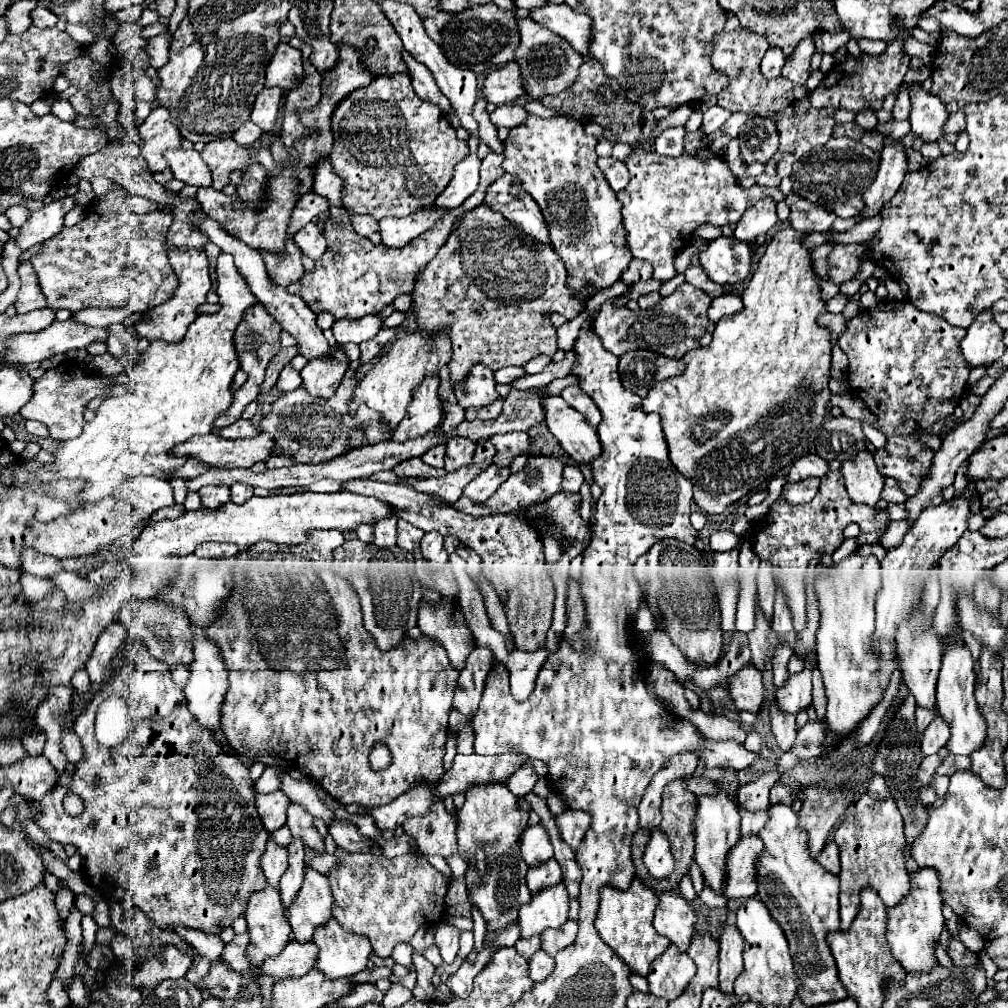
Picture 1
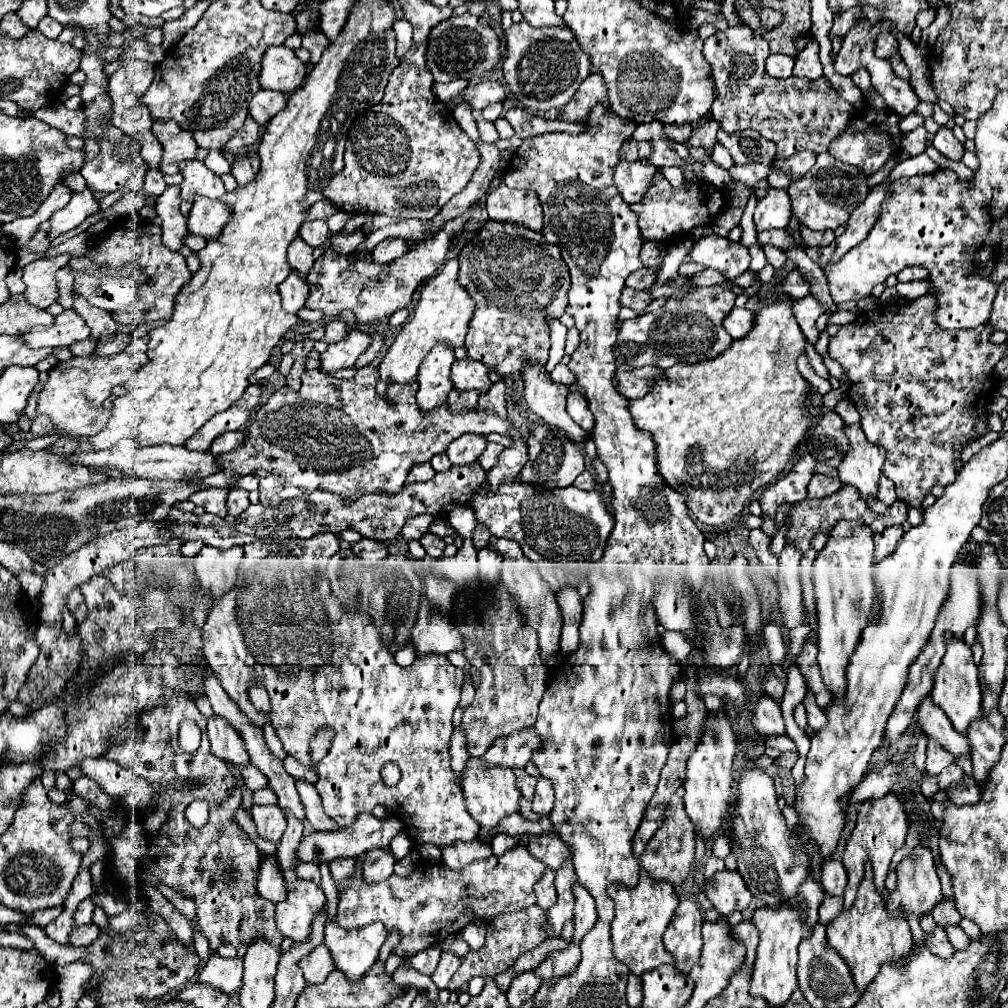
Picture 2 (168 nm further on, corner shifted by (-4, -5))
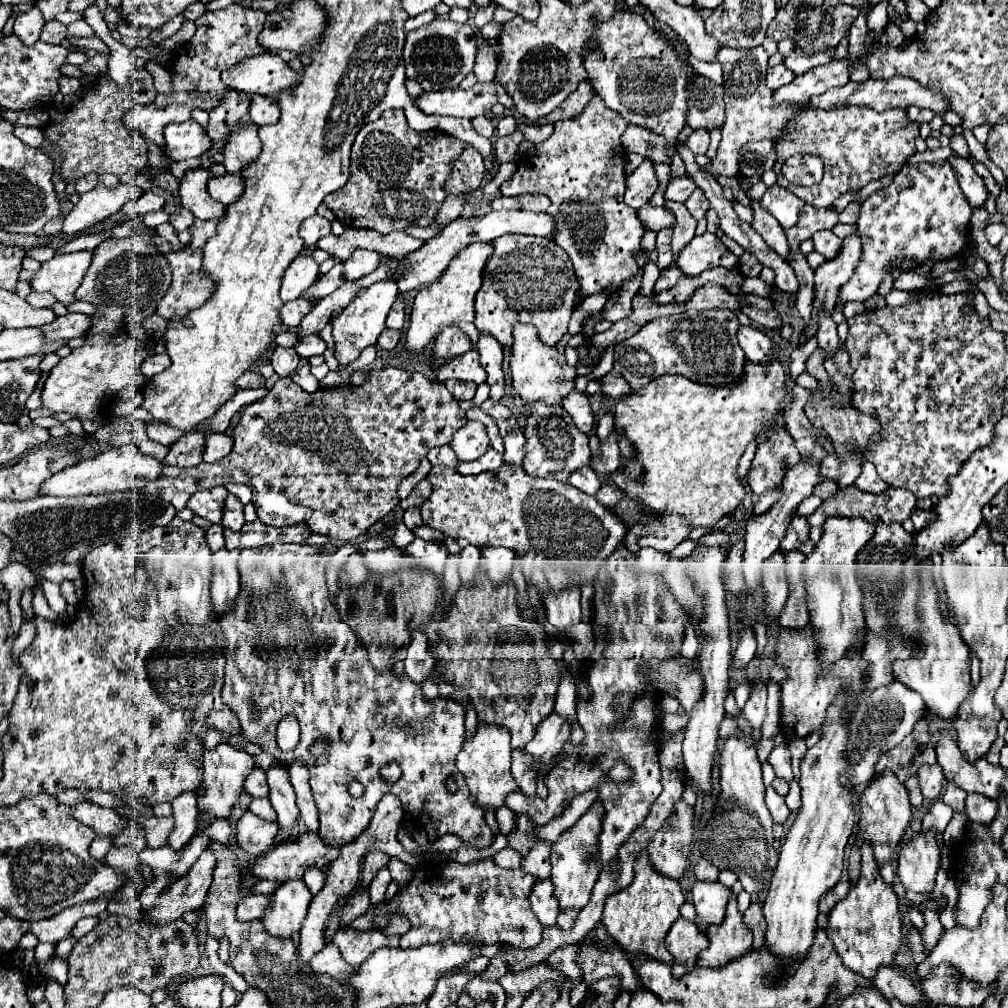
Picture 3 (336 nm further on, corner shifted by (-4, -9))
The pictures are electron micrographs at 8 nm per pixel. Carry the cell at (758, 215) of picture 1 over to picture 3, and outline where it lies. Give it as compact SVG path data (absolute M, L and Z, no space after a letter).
M781 185L769 187L761 197L761 205L781 223L783 229L793 227L803 211L803 201Z

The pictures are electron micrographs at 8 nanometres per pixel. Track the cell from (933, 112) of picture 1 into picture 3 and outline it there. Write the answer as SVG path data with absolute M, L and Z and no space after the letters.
M951 157L949 159L955 175L957 175L957 181L959 181L959 187L963 191L963 195L967 197L969 205L975 207L975 209L981 209L985 207L985 201L987 201L987 189L985 189L985 183L983 179L975 173L973 165L963 159L963 157Z

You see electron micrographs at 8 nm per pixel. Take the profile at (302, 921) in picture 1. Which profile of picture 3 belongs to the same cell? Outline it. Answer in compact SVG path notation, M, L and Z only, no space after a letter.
M283 881L271 895L271 903L261 921L273 937L291 937L301 929L311 903L311 893L303 881Z

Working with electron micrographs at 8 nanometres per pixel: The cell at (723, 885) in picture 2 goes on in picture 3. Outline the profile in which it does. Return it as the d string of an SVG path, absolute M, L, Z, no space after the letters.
M719 881L695 883L695 887L691 889L691 899L697 911L697 927L701 933L705 933L707 927L719 925L723 921L729 895L731 895L731 889L721 885Z

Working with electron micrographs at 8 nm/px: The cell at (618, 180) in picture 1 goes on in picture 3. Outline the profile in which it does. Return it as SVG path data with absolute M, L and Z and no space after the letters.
M645 159L629 177L627 177L627 191L625 191L625 203L633 209L643 207L649 203L653 193L659 187L659 179L655 175L653 165Z

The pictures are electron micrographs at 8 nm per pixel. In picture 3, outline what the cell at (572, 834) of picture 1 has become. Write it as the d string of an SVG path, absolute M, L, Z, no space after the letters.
M539 841L539 843L529 851L529 855L523 857L523 861L521 861L523 871L535 875L537 879L549 879L549 877L551 877L549 851L551 851L551 845L549 845L547 841Z

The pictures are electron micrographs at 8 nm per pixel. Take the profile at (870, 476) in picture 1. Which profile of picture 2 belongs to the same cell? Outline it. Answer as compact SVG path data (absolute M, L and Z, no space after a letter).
M859 423L845 427L851 449L847 451L845 459L839 463L839 479L847 481L849 485L857 487L863 501L877 497L881 467L885 461L885 451L871 445L865 439L865 433Z

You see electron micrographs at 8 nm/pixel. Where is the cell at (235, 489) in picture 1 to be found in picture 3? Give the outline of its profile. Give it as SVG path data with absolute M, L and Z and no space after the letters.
M229 495L227 497L227 503L225 503L225 511L223 511L223 527L231 529L231 531L239 531L243 527L245 519L243 519L243 505L241 501L235 497L235 495Z

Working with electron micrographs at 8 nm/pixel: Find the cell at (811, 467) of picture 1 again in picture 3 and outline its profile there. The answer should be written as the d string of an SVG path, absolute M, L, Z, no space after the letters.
M773 427L769 437L757 447L751 471L747 475L751 491L761 495L775 489L783 477L785 465L797 463L799 457L801 455L793 443L793 437L783 427Z

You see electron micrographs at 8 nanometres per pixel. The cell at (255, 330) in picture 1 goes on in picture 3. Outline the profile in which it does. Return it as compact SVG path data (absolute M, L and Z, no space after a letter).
M195 431L181 437L177 443L171 445L165 463L177 465L177 467L197 467L203 461L203 445L205 445L205 433Z

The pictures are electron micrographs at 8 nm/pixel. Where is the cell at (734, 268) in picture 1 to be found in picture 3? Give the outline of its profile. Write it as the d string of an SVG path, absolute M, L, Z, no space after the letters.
M715 233L695 235L681 251L675 265L689 277L695 277L707 269L725 267L735 269L739 265L739 257L735 257Z

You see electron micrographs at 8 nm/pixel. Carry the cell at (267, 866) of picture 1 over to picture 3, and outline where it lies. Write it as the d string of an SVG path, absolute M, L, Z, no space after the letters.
M245 895L241 899L241 905L237 905L237 919L239 921L251 921L261 919L263 911L269 907L269 895Z

